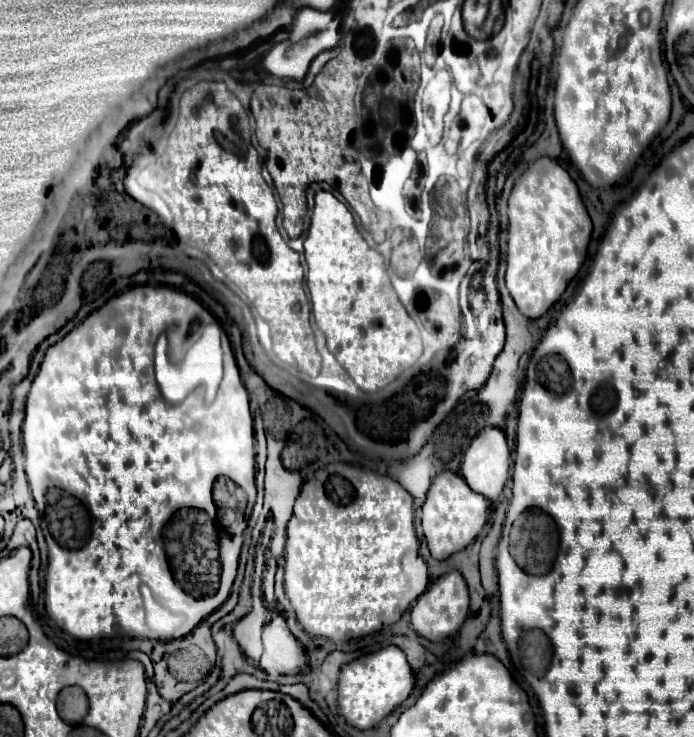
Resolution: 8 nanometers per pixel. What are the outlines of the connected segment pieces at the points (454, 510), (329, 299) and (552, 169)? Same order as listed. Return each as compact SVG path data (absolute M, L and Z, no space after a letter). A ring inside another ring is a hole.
M449 470L441 472L433 480L427 492L423 514L421 514L421 526L431 556L435 560L445 560L451 554L463 550L467 544L471 544L481 532L481 528L485 526L487 512L489 512L489 500L485 496L473 492L459 474Z
M323 190L315 194L311 224L303 246L307 260L307 288L311 294L313 316L317 328L327 338L327 348L363 392L377 392L385 388L395 376L399 376L403 370L415 364L415 360L423 352L423 346L417 324L407 314L407 310L399 302L389 282L383 256L371 246L367 246L363 236L357 232L353 216L347 210L347 206L339 202L331 192Z
M547 156L531 162L517 178L507 200L507 214L507 290L527 318L539 318L557 302L569 280L581 268L591 238L591 218L583 206L577 184Z

